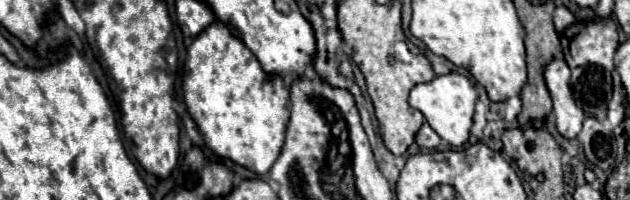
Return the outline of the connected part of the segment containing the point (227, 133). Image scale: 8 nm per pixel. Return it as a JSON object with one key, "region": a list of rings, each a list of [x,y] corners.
{"region":[[[219,19],[203,29],[187,51],[183,93],[189,115],[217,157],[231,159],[257,175],[271,169],[285,141],[289,89],[279,75],[265,73],[247,45]]]}

